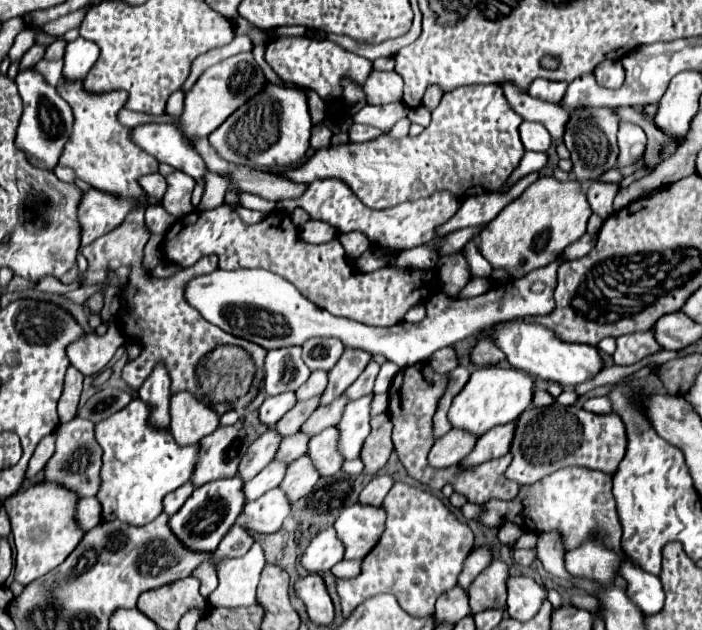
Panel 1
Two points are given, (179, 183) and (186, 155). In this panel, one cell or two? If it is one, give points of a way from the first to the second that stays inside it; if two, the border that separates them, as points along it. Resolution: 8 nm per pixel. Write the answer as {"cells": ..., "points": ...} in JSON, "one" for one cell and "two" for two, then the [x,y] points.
{"cells":"two","points":[[176,171],[187,173],[189,174],[189,176],[192,176],[196,180],[196,186],[191,196],[191,202],[193,203],[193,206],[195,208]]}

